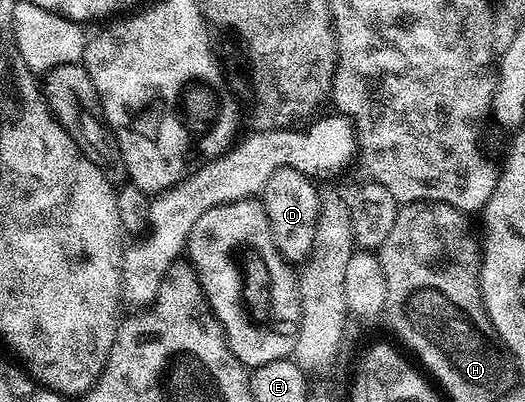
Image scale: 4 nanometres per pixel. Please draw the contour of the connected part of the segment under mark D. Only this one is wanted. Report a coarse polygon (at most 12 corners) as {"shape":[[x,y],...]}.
{"shape":[[282,167],[261,202],[273,245],[302,264],[315,245],[316,180]]}

